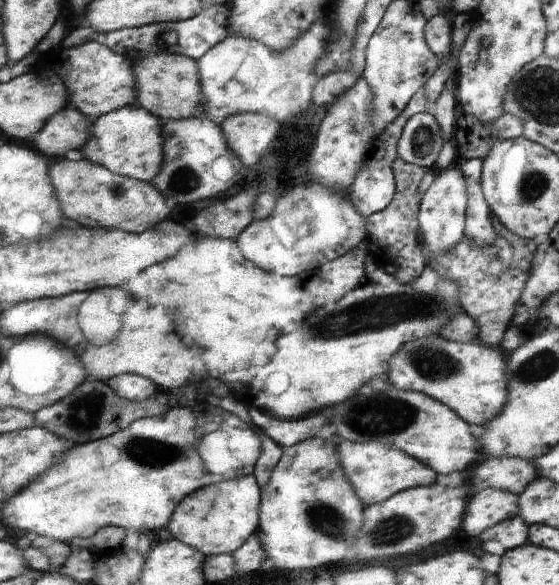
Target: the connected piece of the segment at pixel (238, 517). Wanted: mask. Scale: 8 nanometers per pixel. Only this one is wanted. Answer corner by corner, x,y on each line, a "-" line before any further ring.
229,475
219,484
202,488
185,498
170,522
175,538
204,552
205,555
225,555
237,552
257,528
261,490
253,475
233,478

